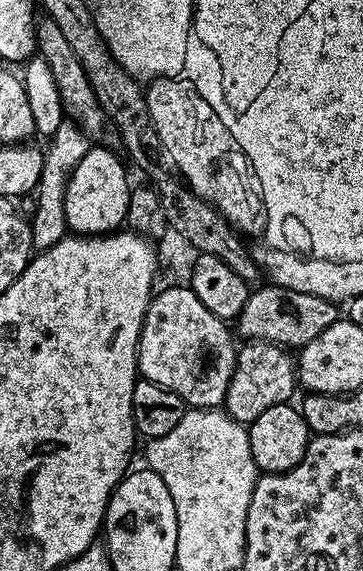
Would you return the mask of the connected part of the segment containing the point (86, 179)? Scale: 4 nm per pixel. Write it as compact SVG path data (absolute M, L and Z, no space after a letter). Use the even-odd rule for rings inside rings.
M93 146L69 174L65 184L64 214L66 227L72 233L79 236L100 236L114 233L124 225L131 184L128 184L126 178L126 163L122 162L107 146Z

